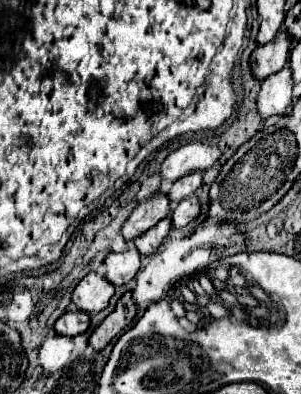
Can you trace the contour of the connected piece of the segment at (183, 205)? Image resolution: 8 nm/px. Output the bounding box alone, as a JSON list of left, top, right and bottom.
[171,195,199,227]

